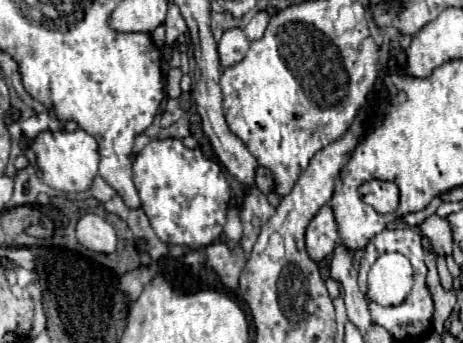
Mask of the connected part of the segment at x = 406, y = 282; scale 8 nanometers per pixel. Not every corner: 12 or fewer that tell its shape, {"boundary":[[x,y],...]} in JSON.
{"boundary":[[384,253],[368,271],[368,299],[400,305],[413,269],[400,253]]}

